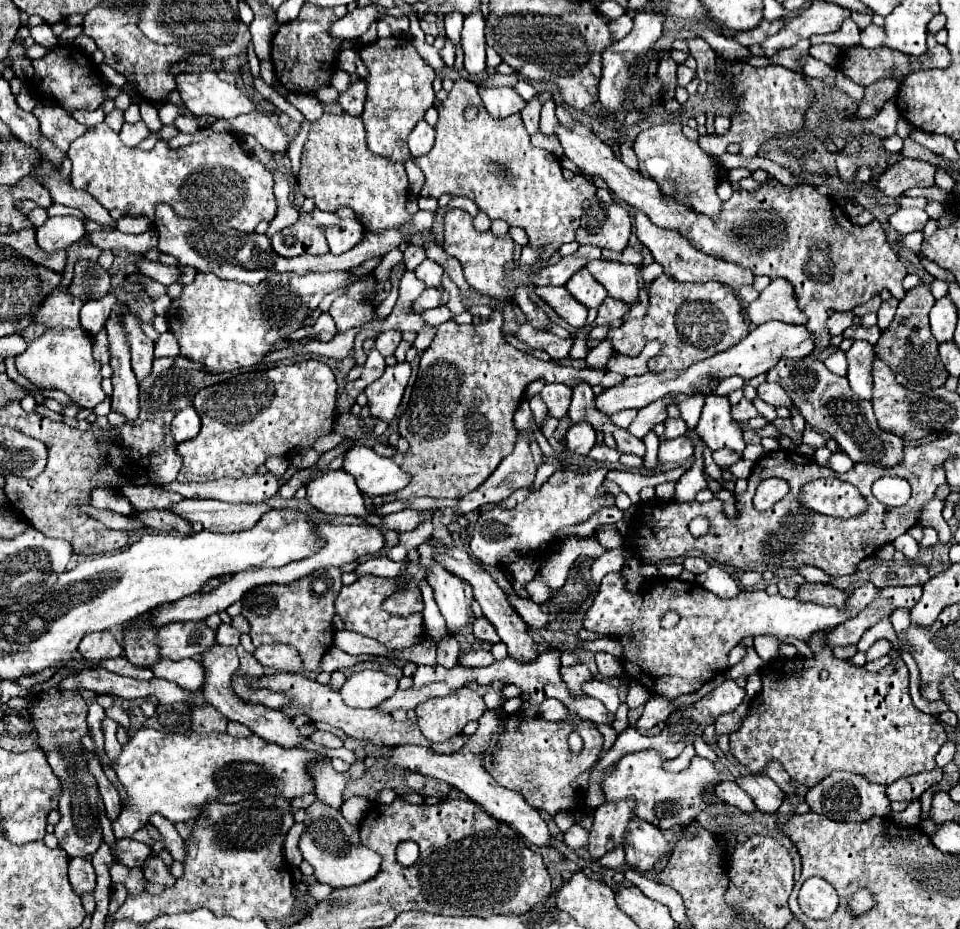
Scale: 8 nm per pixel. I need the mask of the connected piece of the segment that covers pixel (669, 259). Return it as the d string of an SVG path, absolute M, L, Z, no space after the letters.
M635 211L635 233L637 239L651 249L655 261L665 269L667 275L671 275L677 281L691 281L691 283L707 283L707 281L717 281L723 285L733 287L735 291L739 291L743 285L753 285L755 275L739 265L727 263L723 259L715 259L713 255L705 255L703 251L695 249L683 235L679 235L677 231L669 231L669 229L661 229L657 225L653 225L649 221L647 215L641 215L641 211Z

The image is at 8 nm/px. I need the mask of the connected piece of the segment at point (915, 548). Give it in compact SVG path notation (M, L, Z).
M908 532L896 538L893 541L893 547L897 551L901 551L907 559L917 559L917 555L919 555L919 543Z

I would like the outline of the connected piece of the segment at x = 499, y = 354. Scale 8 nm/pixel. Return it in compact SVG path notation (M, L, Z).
M493 311L487 323L481 325L457 325L447 321L437 327L433 343L421 355L419 377L407 411L399 419L399 435L411 445L401 467L411 475L411 481L409 487L399 493L387 495L381 505L413 497L459 499L477 489L497 469L501 459L513 451L517 441L513 413L531 381L545 379L547 383L569 383L569 387L587 381L589 385L601 383L601 387L613 387L625 379L611 371L577 371L559 367L553 361L539 361L505 343L501 325L503 313Z

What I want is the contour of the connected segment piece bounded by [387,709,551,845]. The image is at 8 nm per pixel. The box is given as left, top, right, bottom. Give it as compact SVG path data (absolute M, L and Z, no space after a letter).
M485 711L479 719L479 727L475 731L475 735L471 735L471 739L467 741L467 745L457 751L457 753L451 753L451 755L443 755L443 753L435 753L433 749L429 747L417 747L417 745L401 745L401 747L395 747L391 751L391 755L387 757L389 761L389 767L395 767L395 769L405 769L405 771L417 771L421 775L429 775L429 777L435 777L435 779L441 779L441 781L447 781L449 785L453 785L455 789L463 791L471 801L479 803L481 807L485 807L485 811L503 821L503 823L509 823L512 828L515 828L527 841L535 843L535 845L549 845L551 843L551 835L549 835L549 829L547 829L547 823L541 819L541 815L529 805L525 803L525 799L517 793L517 791L509 791L505 787L499 787L497 781L485 771L483 767L483 751L485 747L489 745L489 739L491 735L497 731L501 723L501 711Z

